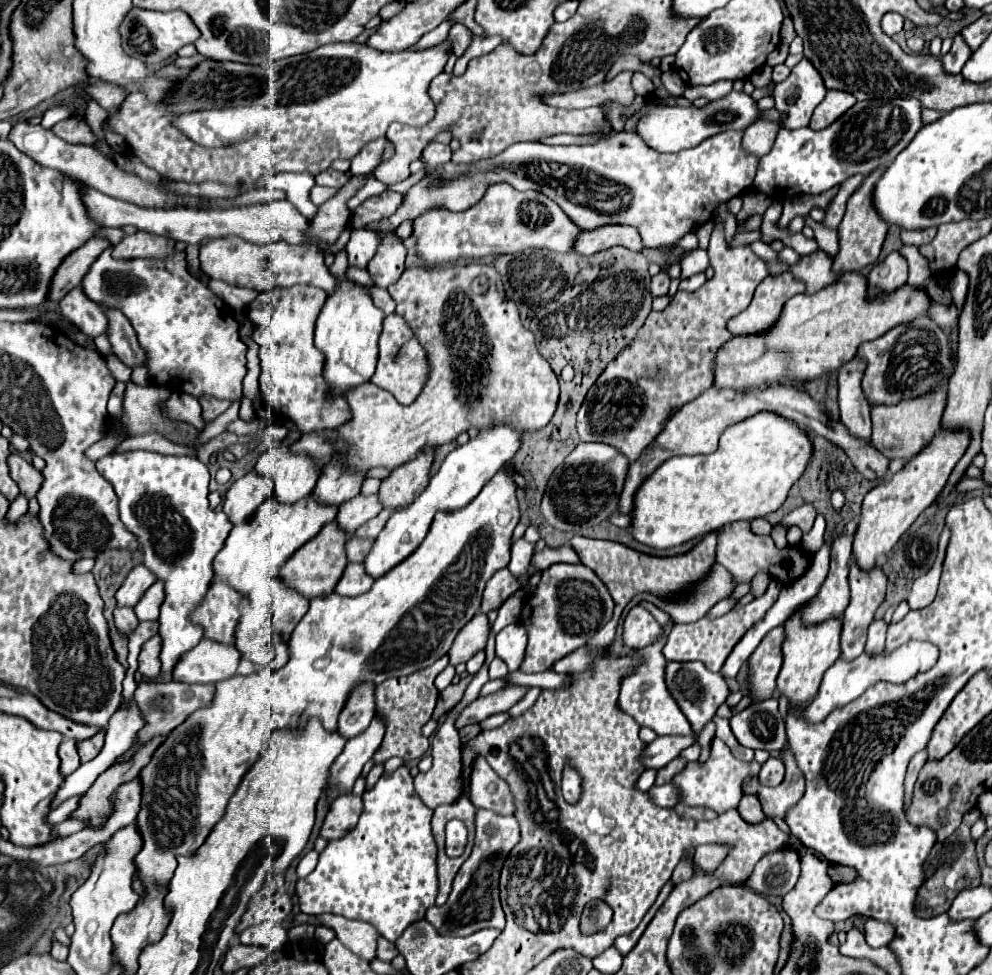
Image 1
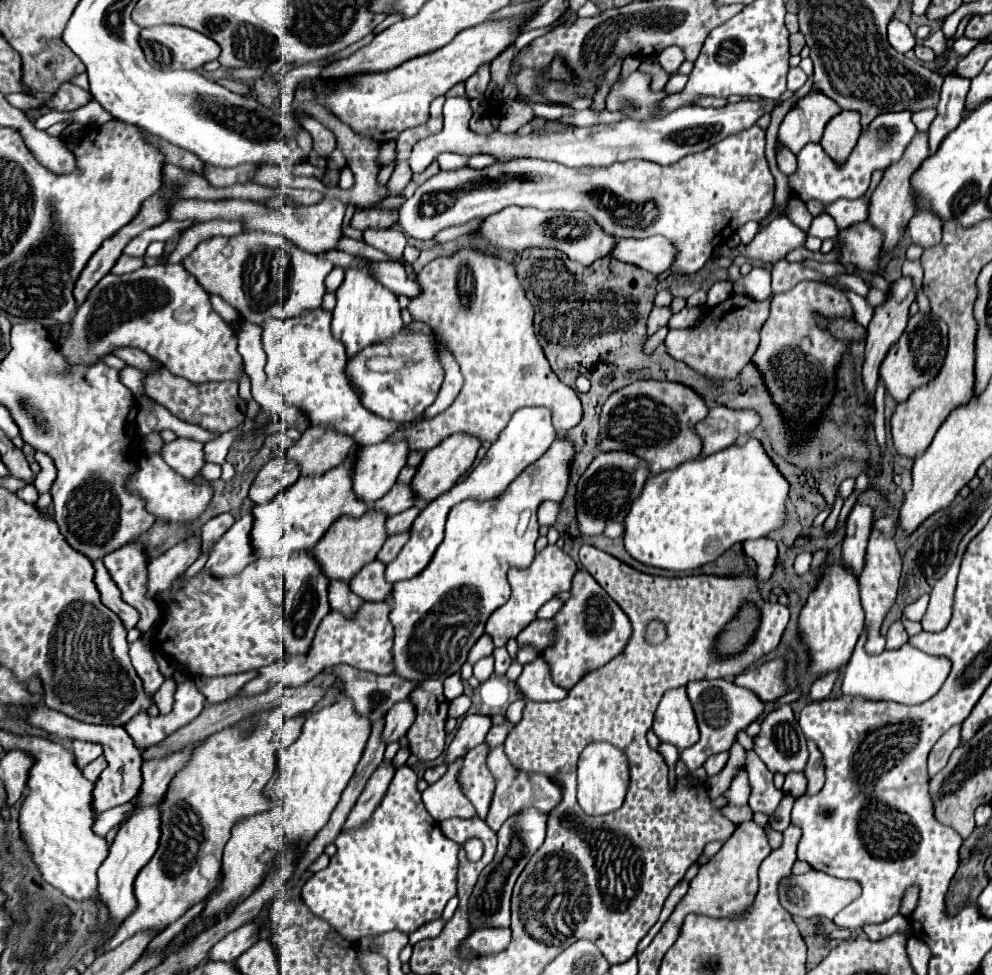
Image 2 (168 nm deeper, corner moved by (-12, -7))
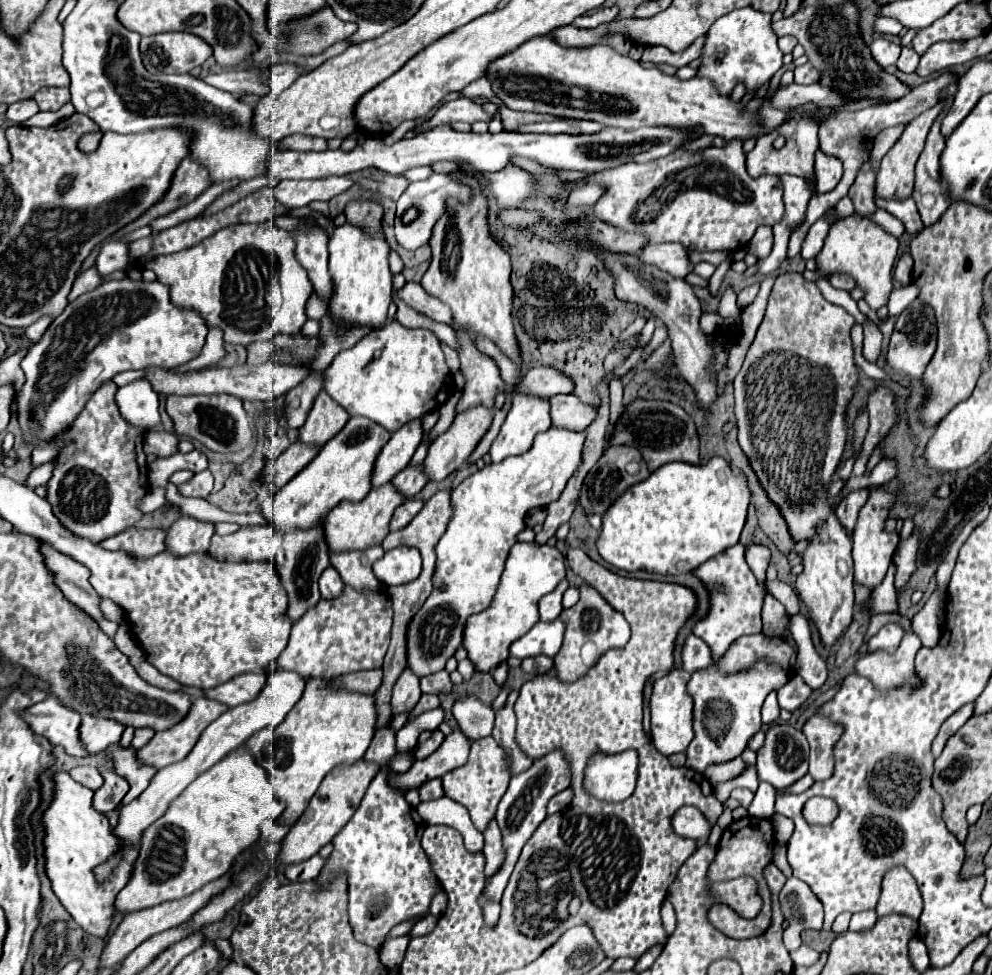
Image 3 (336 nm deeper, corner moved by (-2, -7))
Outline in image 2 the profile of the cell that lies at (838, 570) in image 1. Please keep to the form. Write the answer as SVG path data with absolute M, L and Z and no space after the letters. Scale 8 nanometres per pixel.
M856 504L846 520L846 536L842 540L842 560L856 574L862 572L866 542L872 530L874 510L868 504Z

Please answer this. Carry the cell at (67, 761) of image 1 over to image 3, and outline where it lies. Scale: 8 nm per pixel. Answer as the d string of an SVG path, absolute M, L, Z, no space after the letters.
M82 716L78 732L80 732L82 746L90 754L96 754L96 752L108 748L112 742L118 742L120 736L122 736L122 732L124 732L124 726L118 724L118 722L104 720L104 718Z

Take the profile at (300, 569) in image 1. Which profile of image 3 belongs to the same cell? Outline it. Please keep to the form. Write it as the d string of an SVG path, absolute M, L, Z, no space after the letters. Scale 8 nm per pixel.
M384 484L380 488L370 490L370 494L362 502L344 502L326 514L322 526L328 550L332 554L352 552L352 550L368 550L370 546L378 546L388 534L388 522L396 506L400 506L404 498L392 488L392 484Z

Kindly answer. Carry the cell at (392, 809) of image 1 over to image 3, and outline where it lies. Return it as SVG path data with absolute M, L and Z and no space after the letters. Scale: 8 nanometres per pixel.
M380 770L370 782L350 822L334 836L332 840L334 850L326 858L326 864L316 880L334 880L336 872L346 872L350 926L358 942L376 948L384 940L384 936L390 932L392 926L406 920L414 920L416 916L426 916L430 912L430 902L442 888L436 878L436 872L432 870L432 862L420 844L424 828L426 828L426 822L420 818L416 808L406 802L404 792L390 784L386 770Z

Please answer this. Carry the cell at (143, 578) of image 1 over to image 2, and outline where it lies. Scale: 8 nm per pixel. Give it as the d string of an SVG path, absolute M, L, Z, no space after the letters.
M190 536L170 550L166 550L162 556L152 560L148 566L148 596L156 598L164 590L170 588L172 580L180 574L184 574L200 556L200 538Z

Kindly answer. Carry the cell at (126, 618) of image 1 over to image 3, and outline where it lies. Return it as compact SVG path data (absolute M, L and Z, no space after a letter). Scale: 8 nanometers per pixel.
M42 544L42 552L46 554L48 566L56 570L56 584L66 594L66 598L86 610L86 614L90 614L94 620L104 620L104 612L100 610L102 596L90 586L90 570L48 544Z

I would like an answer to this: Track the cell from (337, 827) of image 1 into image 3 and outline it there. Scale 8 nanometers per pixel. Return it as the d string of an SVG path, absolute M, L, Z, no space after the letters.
M390 726L386 730L380 730L378 734L374 734L366 754L364 754L364 760L366 762L372 762L372 764L378 764L380 768L386 768L388 760L396 754L396 746L394 746L394 732L390 730Z

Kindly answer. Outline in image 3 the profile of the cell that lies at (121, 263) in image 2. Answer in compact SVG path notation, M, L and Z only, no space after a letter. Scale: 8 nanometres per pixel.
M96 266L88 268L86 272L82 272L82 274L76 278L76 282L74 282L74 286L72 286L72 292L70 292L68 300L74 300L74 298L78 298L80 294L98 288L100 282L102 282L102 274L98 272L98 268L96 268Z

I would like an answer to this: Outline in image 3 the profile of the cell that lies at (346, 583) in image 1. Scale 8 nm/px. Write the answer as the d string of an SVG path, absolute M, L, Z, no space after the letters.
M374 546L370 550L362 550L362 554L340 554L338 558L332 558L332 566L338 570L346 586L352 586L358 592L380 592L382 582L374 578L372 566L383 555L384 550L380 546Z

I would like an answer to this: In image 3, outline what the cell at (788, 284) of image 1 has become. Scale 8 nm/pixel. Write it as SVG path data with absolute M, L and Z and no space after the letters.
M780 274L768 298L764 320L740 372L734 378L738 442L750 458L750 464L770 500L778 502L778 508L786 514L794 540L812 540L812 544L802 552L804 570L796 578L796 592L806 604L826 648L832 648L846 632L854 614L854 574L850 556L852 540L846 530L842 530L830 502L826 500L826 484L836 472L844 452L846 408L858 382L854 348L850 340L852 324L854 318L842 306L830 304L814 282L808 282L802 274Z

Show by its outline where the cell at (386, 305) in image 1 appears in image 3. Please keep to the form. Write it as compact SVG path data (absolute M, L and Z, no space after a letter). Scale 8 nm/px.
M441 343L441 348L444 352L445 360L450 372L452 374L457 372L460 368L460 361L457 352L444 343Z

